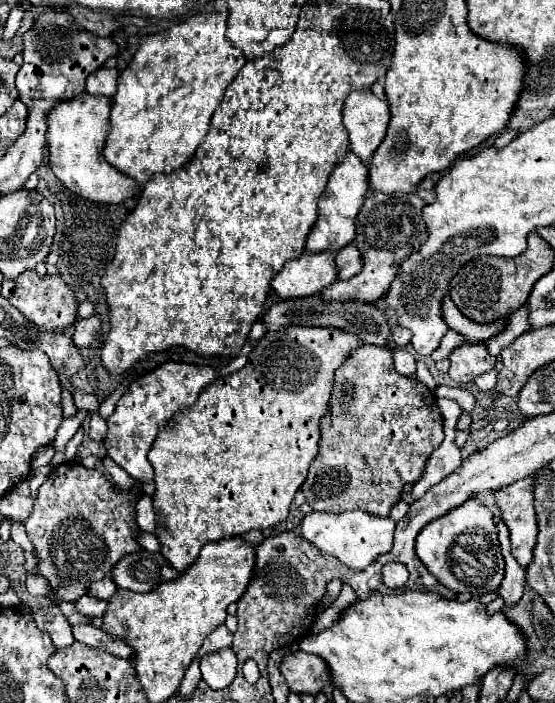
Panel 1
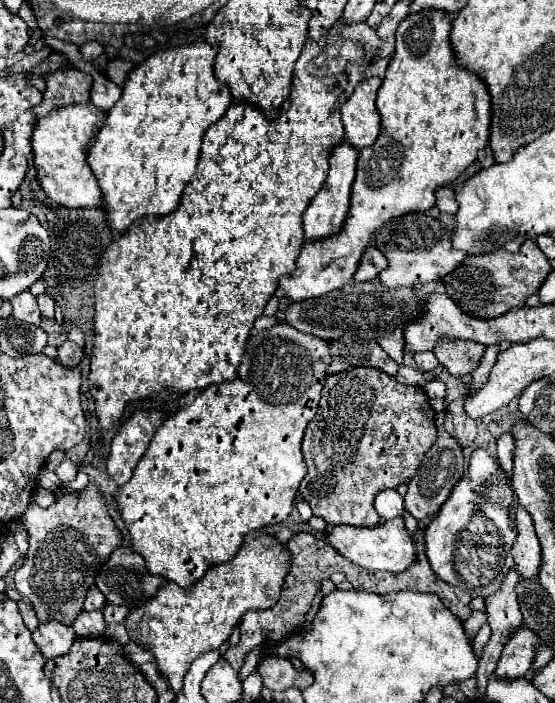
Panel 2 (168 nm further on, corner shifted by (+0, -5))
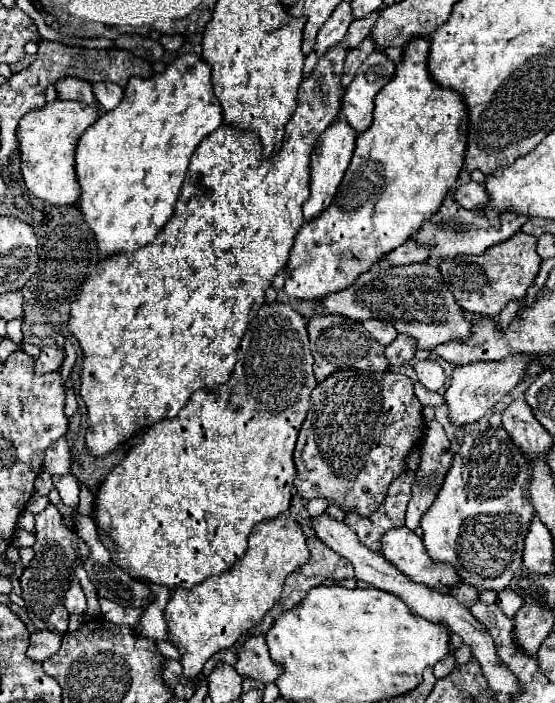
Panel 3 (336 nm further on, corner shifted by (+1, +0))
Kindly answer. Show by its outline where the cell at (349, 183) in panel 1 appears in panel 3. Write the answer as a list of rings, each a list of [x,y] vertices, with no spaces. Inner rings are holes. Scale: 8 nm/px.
[[[340,117],[336,123],[332,123],[316,141],[316,147],[312,151],[312,167],[310,167],[310,199],[304,203],[304,219],[312,221],[314,217],[318,217],[324,209],[328,209],[328,205],[334,201],[338,185],[350,165],[352,153],[354,153],[354,141],[356,141],[356,131],[348,125],[348,121],[344,117]]]

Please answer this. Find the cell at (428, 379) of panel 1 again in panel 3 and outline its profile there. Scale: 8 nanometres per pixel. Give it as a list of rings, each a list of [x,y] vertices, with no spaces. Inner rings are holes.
[[[370,319],[370,321],[364,321],[364,329],[380,343],[380,345],[390,345],[398,331],[394,329],[394,325],[390,323],[382,323],[382,321],[376,321],[376,319]]]

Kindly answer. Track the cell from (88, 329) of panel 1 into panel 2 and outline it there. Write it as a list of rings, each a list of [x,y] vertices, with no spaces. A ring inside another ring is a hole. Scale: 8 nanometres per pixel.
[[[65,340],[65,344],[57,348],[57,360],[65,368],[75,368],[83,360],[83,350],[71,340]]]

